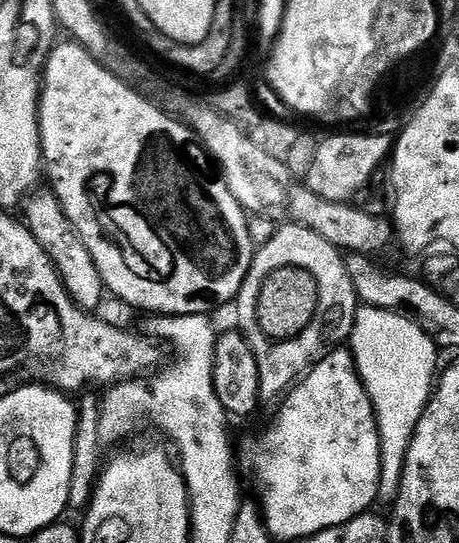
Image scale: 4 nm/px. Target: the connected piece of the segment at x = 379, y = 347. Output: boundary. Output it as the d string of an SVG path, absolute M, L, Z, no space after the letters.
M363 306L356 314L349 337L349 351L355 357L359 380L375 407L383 467L379 479L379 500L391 502L398 494L406 452L415 427L426 409L437 380L440 349L418 320L410 315L389 308Z

